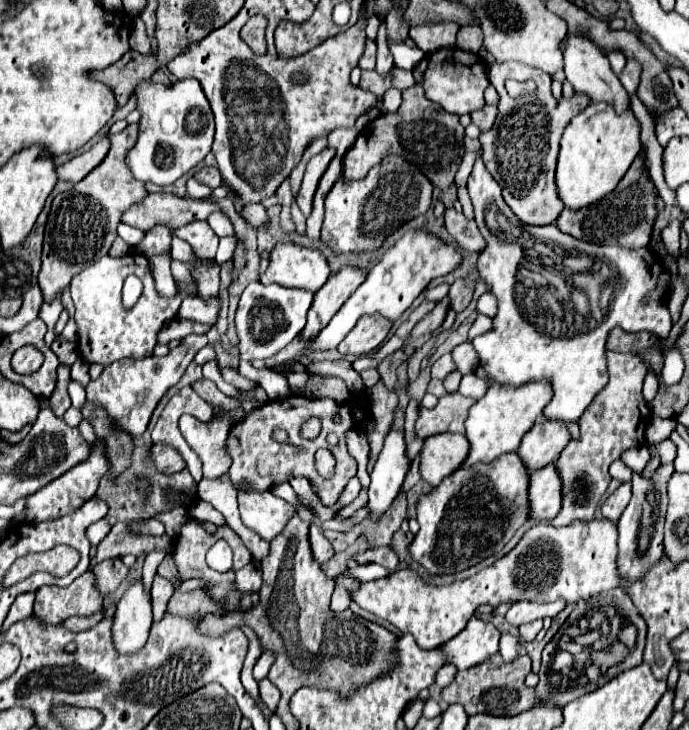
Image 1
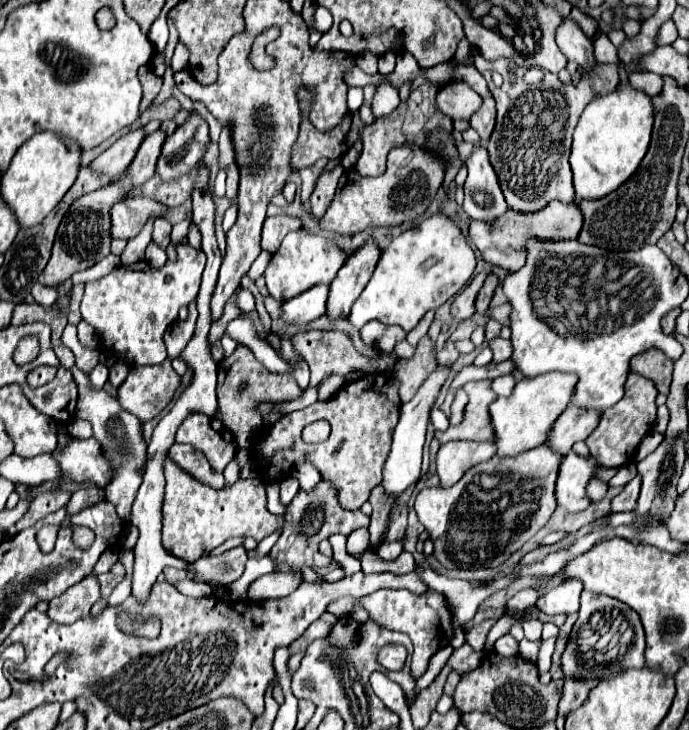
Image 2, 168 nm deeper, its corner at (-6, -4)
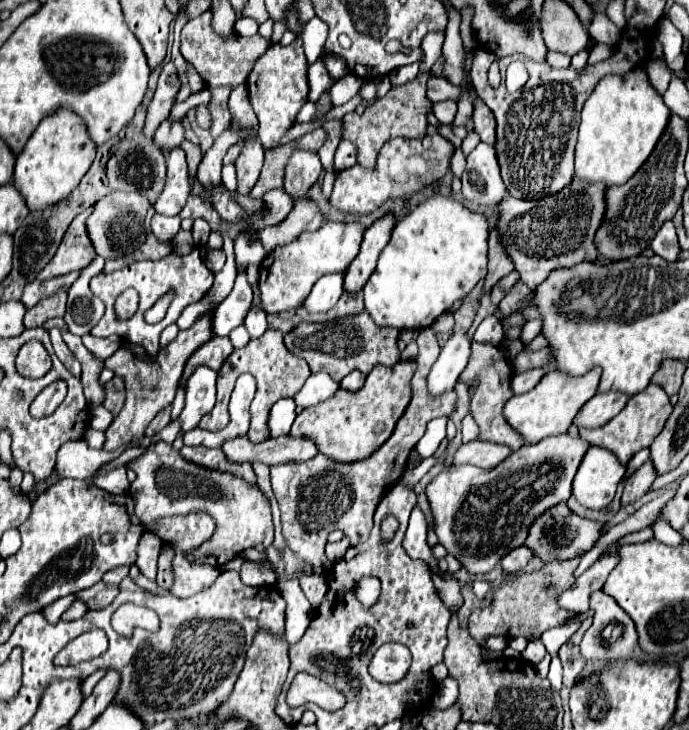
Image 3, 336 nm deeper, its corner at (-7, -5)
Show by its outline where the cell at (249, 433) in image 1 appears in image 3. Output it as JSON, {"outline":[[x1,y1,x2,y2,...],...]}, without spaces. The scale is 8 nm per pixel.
{"outline":[[402,360,398,364,400,364,400,378,396,380,392,380,392,376,384,372,384,366,376,366,366,376,366,384,360,390,350,392,340,388,330,400,312,408,304,408,296,416,290,436,310,438,320,454,342,464,358,462,372,456,392,436,398,418,402,416,402,412,410,402,410,378,416,370,416,364,412,360,410,362]]}

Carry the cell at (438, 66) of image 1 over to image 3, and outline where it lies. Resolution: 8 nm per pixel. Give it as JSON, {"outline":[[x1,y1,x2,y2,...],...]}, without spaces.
{"outline":[[444,100,440,104,434,104,434,116,442,122,442,124,452,124,452,118,456,114,456,102,454,100]]}

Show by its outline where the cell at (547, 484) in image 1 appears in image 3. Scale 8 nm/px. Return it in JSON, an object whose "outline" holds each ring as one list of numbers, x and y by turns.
{"outline":[[592,446,578,466,572,482,572,494,584,508,602,510,612,502,624,472,626,468,612,452]]}

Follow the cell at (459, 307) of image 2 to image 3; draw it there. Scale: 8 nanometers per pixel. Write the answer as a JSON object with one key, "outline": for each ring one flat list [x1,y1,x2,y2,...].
{"outline":[[490,232,490,238,488,238,488,274,484,278,484,286,482,286,482,294,490,292,490,288,500,280,504,278,506,274,510,274,514,270,512,262,508,262,498,238,496,238,496,232]]}

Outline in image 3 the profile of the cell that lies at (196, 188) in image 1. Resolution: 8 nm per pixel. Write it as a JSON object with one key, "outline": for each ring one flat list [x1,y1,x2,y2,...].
{"outline":[[233,164,223,165,222,184,228,186,228,190,234,190,236,188,236,172,234,172]]}

